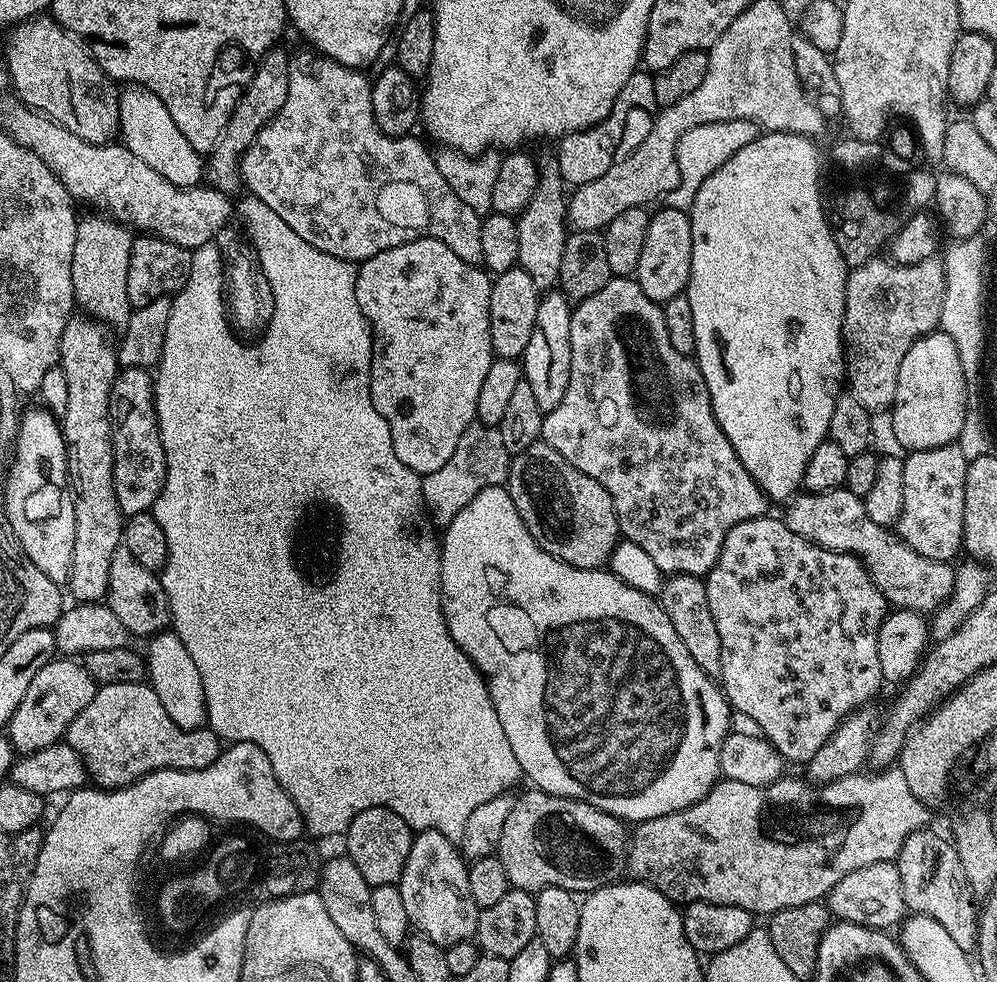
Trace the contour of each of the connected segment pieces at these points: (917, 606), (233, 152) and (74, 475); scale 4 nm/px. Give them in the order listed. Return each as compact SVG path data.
M841 486L829 492L804 490L793 496L785 508L788 509L782 513L783 522L790 530L794 530L794 534L798 534L826 550L849 552L851 556L858 557L864 563L865 570L870 574L874 584L878 586L880 593L888 599L889 605L896 608L912 608L915 612L931 614L937 608L941 608L946 602L946 598L950 598L950 594L954 590L955 567L947 560L935 560L918 554L918 550L906 546L906 542L901 540L891 527L878 522L870 522L870 514L866 514L863 499L850 494L848 488Z
M277 46L270 49L256 64L254 74L250 78L250 82L244 87L244 92L240 96L239 102L234 106L234 110L230 114L230 118L226 122L226 126L218 138L218 142L212 148L212 151L207 153L206 167L203 174L203 179L206 181L207 187L216 188L220 192L227 192L229 194L235 194L238 190L241 191L241 155L251 146L258 133L260 133L260 131L262 131L263 128L276 116L276 112L282 106L282 102L286 102L286 94L290 94L290 66L288 65L290 56L287 51L284 53L282 48L283 47Z
M87 314L73 315L65 324L60 338L60 355L58 357L59 368L66 376L67 385L67 403L66 410L62 417L62 431L64 434L64 445L68 448L68 462L70 465L70 488L72 491L72 505L74 506L74 558L70 562L70 574L66 585L67 591L72 591L72 600L76 602L100 602L105 599L108 592L108 578L110 576L110 558L114 556L114 550L121 547L122 533L124 530L124 521L126 519L123 512L120 511L116 495L114 494L114 464L112 462L112 421L108 418L108 399L110 390L114 386L114 378L118 371L118 361L113 345L108 345L108 340L104 337L105 327L99 320L92 319Z

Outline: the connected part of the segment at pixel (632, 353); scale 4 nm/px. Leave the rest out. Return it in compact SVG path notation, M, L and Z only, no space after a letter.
M617 276L606 282L598 294L590 294L590 298L579 301L572 309L570 318L570 382L566 385L566 394L562 394L562 402L554 406L554 410L544 413L544 425L540 431L543 443L550 445L570 466L582 470L594 482L598 482L610 494L614 502L614 510L618 518L621 537L634 546L642 546L646 554L654 561L654 566L658 566L661 574L671 574L673 576L699 576L707 577L708 572L718 562L718 554L726 534L738 522L746 522L755 516L763 516L769 511L770 501L761 492L752 475L742 466L738 454L734 454L734 446L722 434L722 426L714 418L714 410L710 402L710 394L706 390L706 382L700 373L700 367L696 365L692 356L683 356L670 346L670 334L666 334L666 322L664 321L664 309L659 303L646 294L637 286L635 279L627 276Z

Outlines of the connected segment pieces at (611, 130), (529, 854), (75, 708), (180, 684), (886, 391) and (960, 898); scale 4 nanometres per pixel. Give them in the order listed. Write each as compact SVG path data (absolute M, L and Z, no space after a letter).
M638 70L626 78L626 86L618 94L610 114L601 124L594 124L591 128L584 128L580 132L571 132L569 136L559 137L556 148L554 163L560 172L565 185L579 186L586 182L594 182L594 178L602 178L606 170L615 164L618 159L616 147L620 144L620 139L624 136L624 119L628 116L631 108L648 108L656 104L654 98L654 82L652 76L647 71Z
M531 791L513 803L510 814L506 814L506 826L502 826L498 855L511 887L535 894L546 886L562 886L573 894L587 894L596 888L615 884L623 877L620 875L625 875L630 839L625 821L614 814L606 814L606 810L598 810L598 806L590 806L585 800Z
M53 658L34 674L25 697L18 704L6 727L6 735L17 753L28 755L59 743L67 733L70 722L93 700L98 687L96 682L90 679L83 663L72 660L75 659Z
M171 630L157 632L147 641L146 652L146 680L151 684L154 694L158 694L158 702L178 726L186 730L205 727L208 715L206 714L206 694L202 690L202 676L198 674L198 666L194 666L194 658L186 646L182 646L180 637Z
M936 256L917 264L897 264L888 258L877 258L849 271L842 318L844 367L854 398L868 412L891 409L902 358L906 358L906 350L914 346L919 336L937 331L945 290L944 262Z
M925 826L910 834L895 858L896 869L902 878L904 903L913 913L934 918L962 951L975 953L980 943L980 919L972 887L962 870L955 843L930 829Z

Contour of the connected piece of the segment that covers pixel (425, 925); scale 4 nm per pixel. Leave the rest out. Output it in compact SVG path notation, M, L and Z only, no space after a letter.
M434 830L415 833L398 887L408 923L419 935L430 938L430 942L443 949L475 937L481 909L477 908L474 898L470 898L468 864L453 841Z

